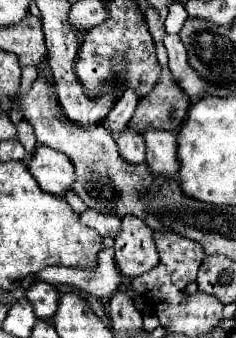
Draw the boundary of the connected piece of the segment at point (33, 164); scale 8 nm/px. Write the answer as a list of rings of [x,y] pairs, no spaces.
[[[39,146],[27,166],[45,192],[53,196],[65,196],[65,192],[73,190],[75,168],[63,152]]]

